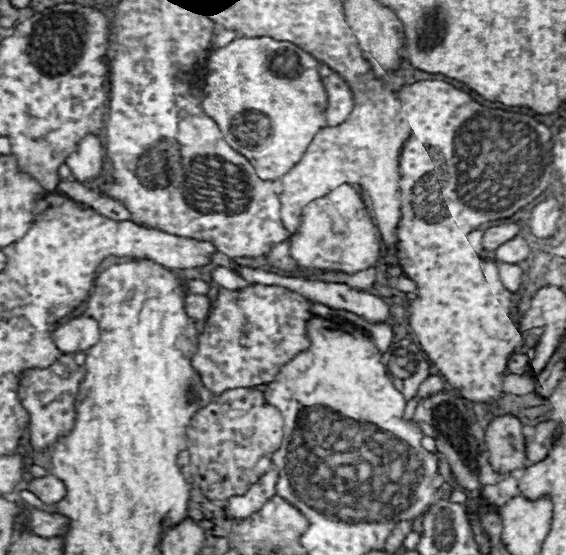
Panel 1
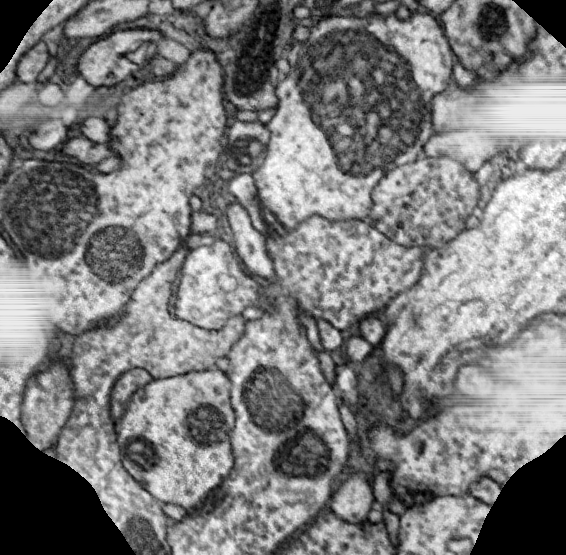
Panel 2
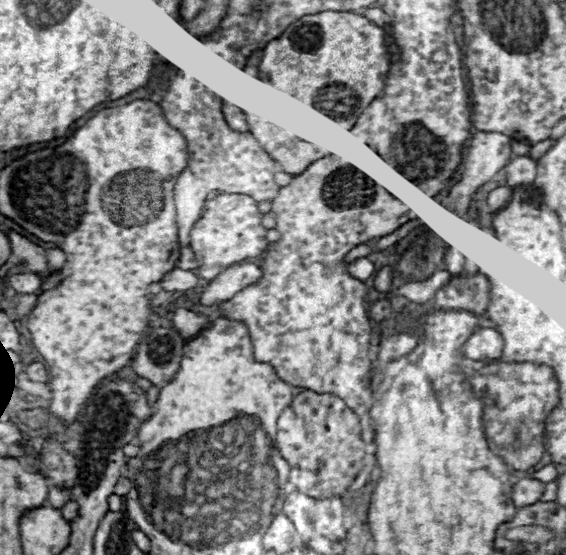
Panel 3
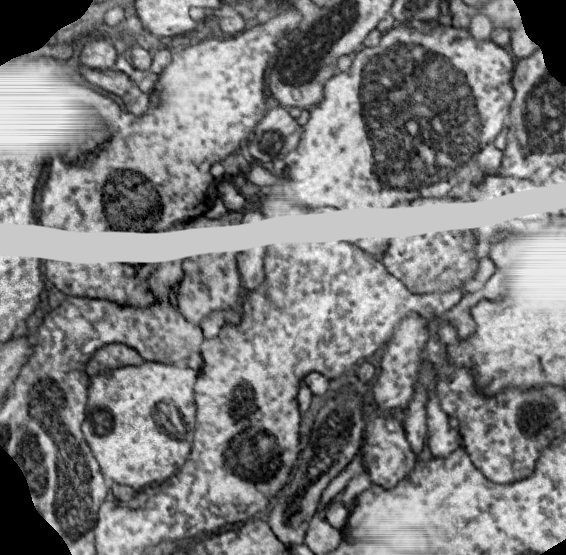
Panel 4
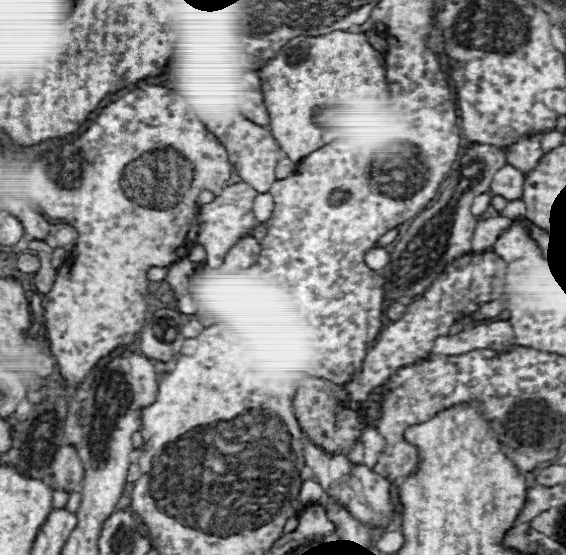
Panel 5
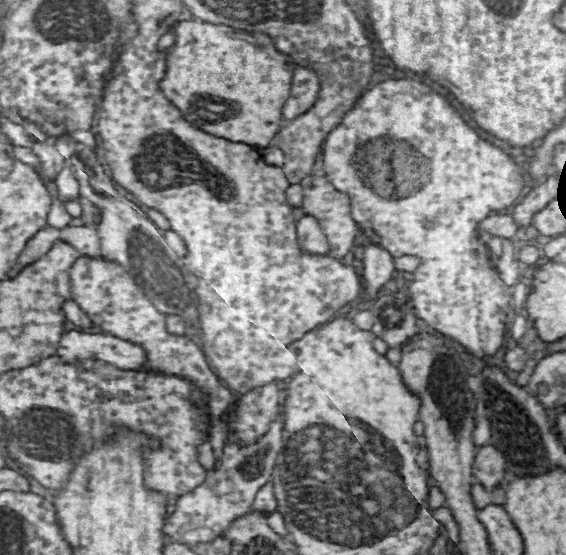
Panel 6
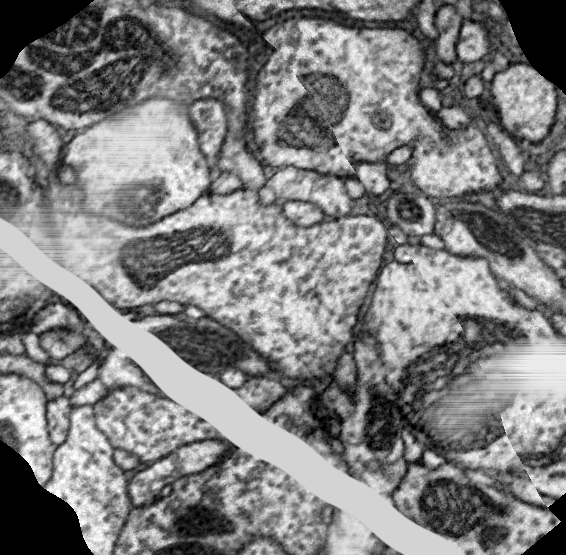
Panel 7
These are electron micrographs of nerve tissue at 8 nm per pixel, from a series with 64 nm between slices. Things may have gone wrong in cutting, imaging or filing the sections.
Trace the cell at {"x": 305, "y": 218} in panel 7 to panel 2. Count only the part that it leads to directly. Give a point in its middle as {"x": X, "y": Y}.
{"x": 249, "y": 243}

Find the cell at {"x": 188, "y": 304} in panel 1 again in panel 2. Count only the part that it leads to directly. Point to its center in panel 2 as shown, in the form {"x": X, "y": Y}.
{"x": 373, "y": 330}

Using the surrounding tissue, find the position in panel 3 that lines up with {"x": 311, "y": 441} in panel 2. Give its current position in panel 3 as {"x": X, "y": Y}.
{"x": 417, "y": 166}

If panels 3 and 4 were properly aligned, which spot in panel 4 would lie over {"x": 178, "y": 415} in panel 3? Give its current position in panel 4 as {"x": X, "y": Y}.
{"x": 340, "y": 121}

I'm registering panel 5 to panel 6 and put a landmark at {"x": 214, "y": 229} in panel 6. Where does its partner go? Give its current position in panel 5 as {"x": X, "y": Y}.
{"x": 341, "y": 239}

